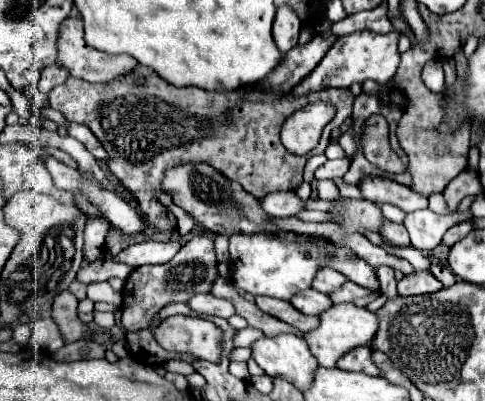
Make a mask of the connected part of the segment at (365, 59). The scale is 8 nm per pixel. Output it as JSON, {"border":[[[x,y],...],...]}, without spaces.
{"border":[[[357,31],[357,33],[351,33],[351,35],[339,37],[331,45],[327,55],[321,59],[321,63],[313,69],[313,73],[307,75],[291,91],[291,95],[303,97],[307,93],[327,89],[327,87],[351,87],[351,83],[363,83],[367,79],[373,79],[379,85],[385,85],[385,83],[389,83],[389,79],[395,75],[395,71],[399,67],[397,43],[399,43],[399,33],[397,31],[391,31],[391,33],[385,33],[385,35],[373,33],[373,31]]]}

